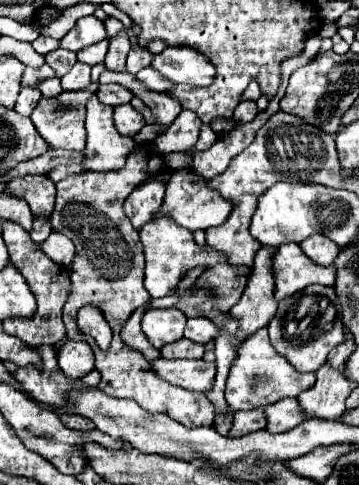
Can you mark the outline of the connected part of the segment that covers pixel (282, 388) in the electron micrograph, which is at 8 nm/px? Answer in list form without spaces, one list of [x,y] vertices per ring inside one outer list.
[[[261,328],[255,334],[247,336],[237,346],[235,356],[237,358],[233,360],[233,364],[229,368],[227,386],[225,386],[225,400],[233,412],[255,410],[255,408],[275,404],[277,400],[283,400],[289,396],[299,396],[303,390],[311,388],[315,384],[315,374],[297,372],[281,354],[277,354],[273,350],[269,336],[267,336],[267,328]]]

